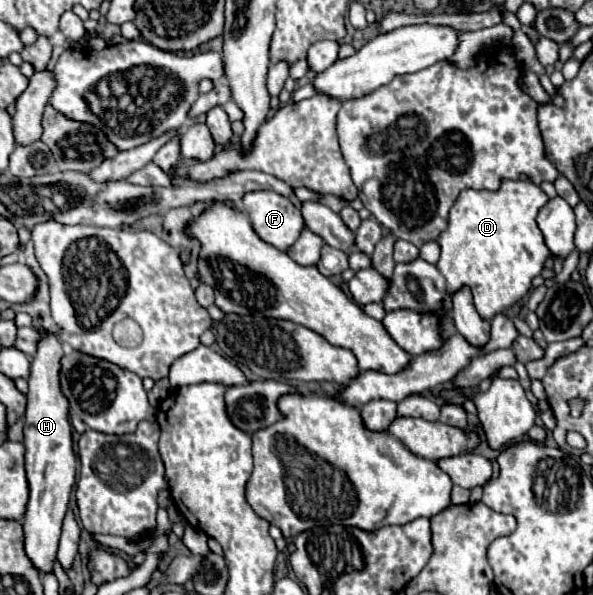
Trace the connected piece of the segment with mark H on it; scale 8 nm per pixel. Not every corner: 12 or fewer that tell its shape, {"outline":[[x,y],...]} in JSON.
{"outline":[[44,333],[24,415],[24,553],[52,573],[76,481],[62,345]]}

